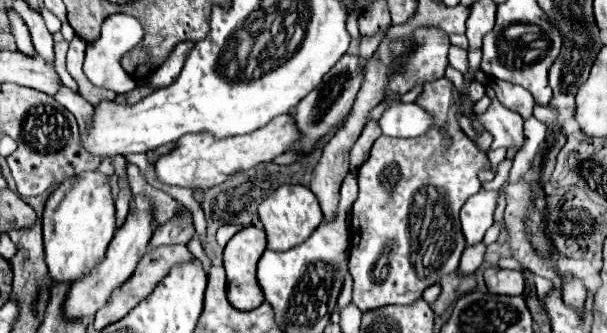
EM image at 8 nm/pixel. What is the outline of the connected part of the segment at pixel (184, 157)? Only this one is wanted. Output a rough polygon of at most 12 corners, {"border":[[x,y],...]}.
{"border":[[292,115],[248,135],[184,135],[162,183],[210,189],[300,139]]}

